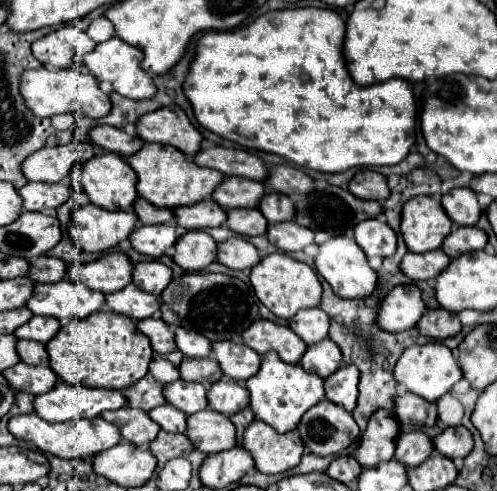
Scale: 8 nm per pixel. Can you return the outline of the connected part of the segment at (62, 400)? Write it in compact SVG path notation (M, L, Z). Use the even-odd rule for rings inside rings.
M58 382L50 392L36 396L36 414L48 422L68 422L74 418L96 418L104 410L126 406L122 390L86 388Z

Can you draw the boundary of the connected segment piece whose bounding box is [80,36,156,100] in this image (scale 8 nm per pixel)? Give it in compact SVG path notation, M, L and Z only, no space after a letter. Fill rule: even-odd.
M118 36L98 44L94 48L94 52L86 54L84 58L80 58L80 62L84 60L84 66L98 78L98 80L108 80L112 82L114 90L126 98L132 98L132 100L146 100L146 98L152 98L156 94L156 86L152 84L150 76L142 70L142 58L144 54L130 46L130 44L124 44L124 40L120 40Z

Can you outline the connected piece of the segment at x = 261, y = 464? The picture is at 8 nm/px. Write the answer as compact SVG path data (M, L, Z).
M254 420L244 432L244 448L252 452L256 470L264 474L278 474L296 468L304 456L304 442L296 430L278 434L262 420Z

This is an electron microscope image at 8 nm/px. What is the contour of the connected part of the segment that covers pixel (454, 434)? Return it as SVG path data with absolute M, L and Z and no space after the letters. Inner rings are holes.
M450 426L434 438L434 448L452 460L466 458L472 450L472 432L464 426Z

